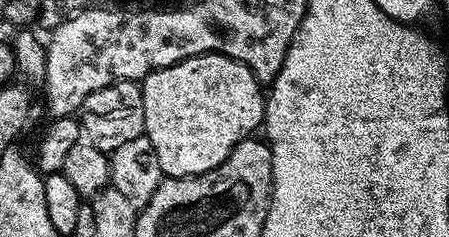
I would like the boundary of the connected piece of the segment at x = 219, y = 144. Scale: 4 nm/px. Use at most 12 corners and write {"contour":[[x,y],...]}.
{"contour":[[220,52],[143,77],[167,178],[212,172],[263,122],[265,92]]}

